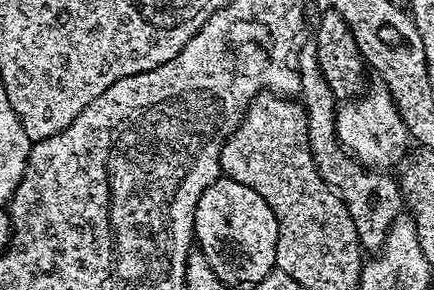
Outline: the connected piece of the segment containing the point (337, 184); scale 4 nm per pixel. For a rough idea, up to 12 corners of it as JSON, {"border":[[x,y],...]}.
{"border":[[314,51],[299,86],[317,174],[374,254],[404,211],[394,175],[363,167],[337,138],[337,101]]}

